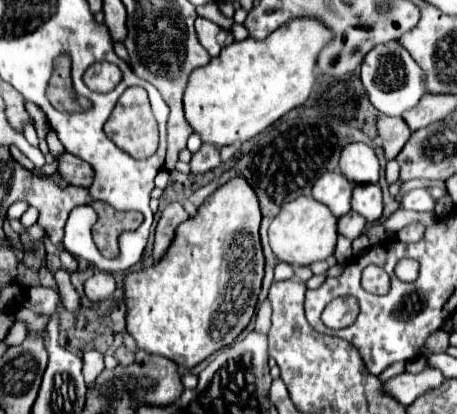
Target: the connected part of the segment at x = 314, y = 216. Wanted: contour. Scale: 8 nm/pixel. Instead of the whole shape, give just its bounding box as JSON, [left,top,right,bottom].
[268,197,336,265]

